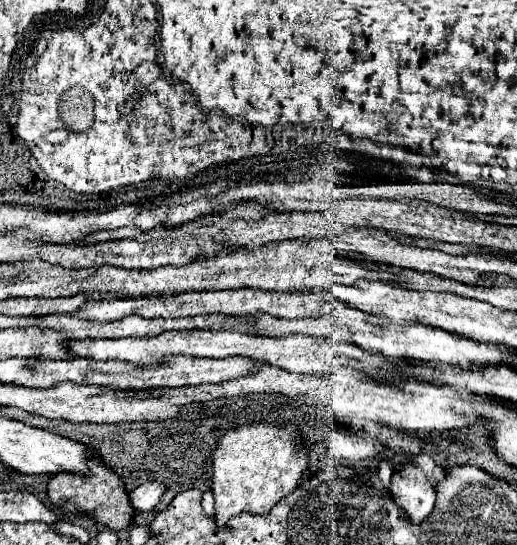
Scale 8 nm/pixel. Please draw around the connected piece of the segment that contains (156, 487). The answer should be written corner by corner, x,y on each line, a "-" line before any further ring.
150,481
150,483
144,483
140,487
136,487
132,493
130,493
130,501
132,501
132,507
136,511
152,511
156,507
156,503
160,501
162,493
166,491
166,487
158,481

